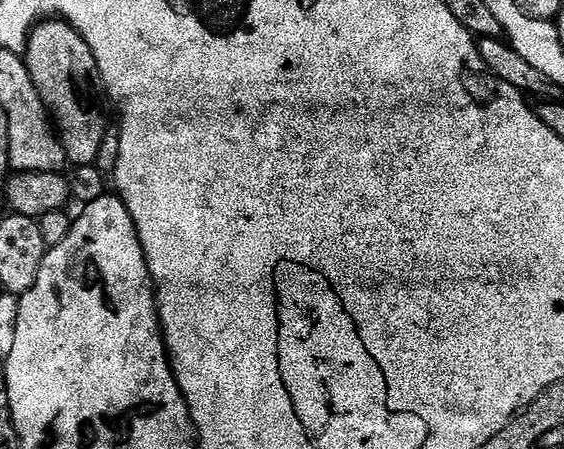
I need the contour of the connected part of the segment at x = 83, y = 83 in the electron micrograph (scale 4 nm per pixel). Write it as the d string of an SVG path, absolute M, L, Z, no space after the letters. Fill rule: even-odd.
M52 16L36 23L22 57L28 65L30 80L34 80L34 88L38 88L38 96L42 96L60 135L69 163L73 167L93 165L110 125L110 119L104 115L103 102L106 98L102 93L94 52L90 52L86 40L82 40L69 22Z

